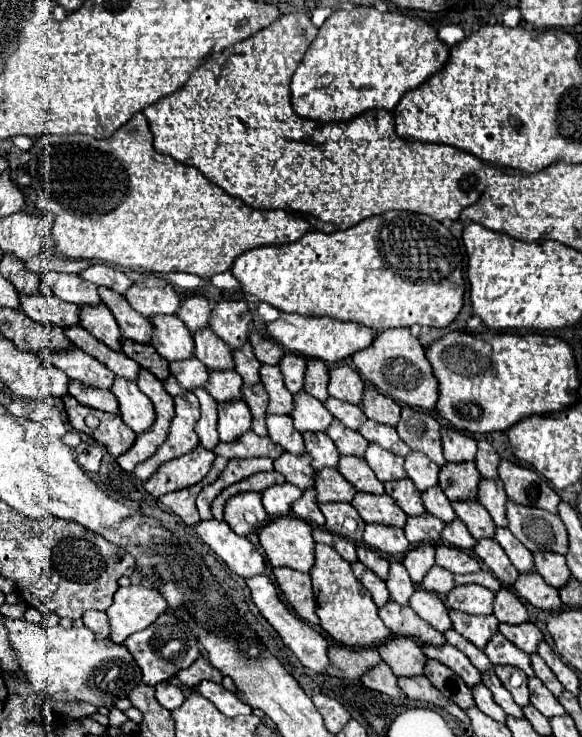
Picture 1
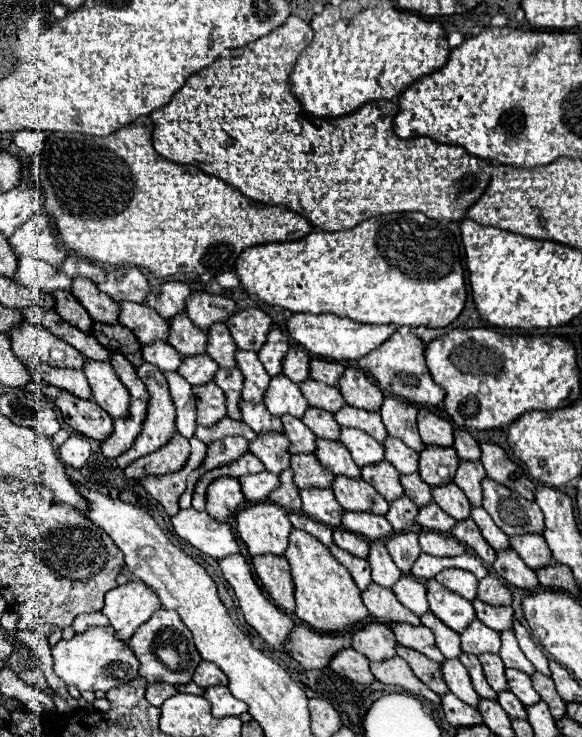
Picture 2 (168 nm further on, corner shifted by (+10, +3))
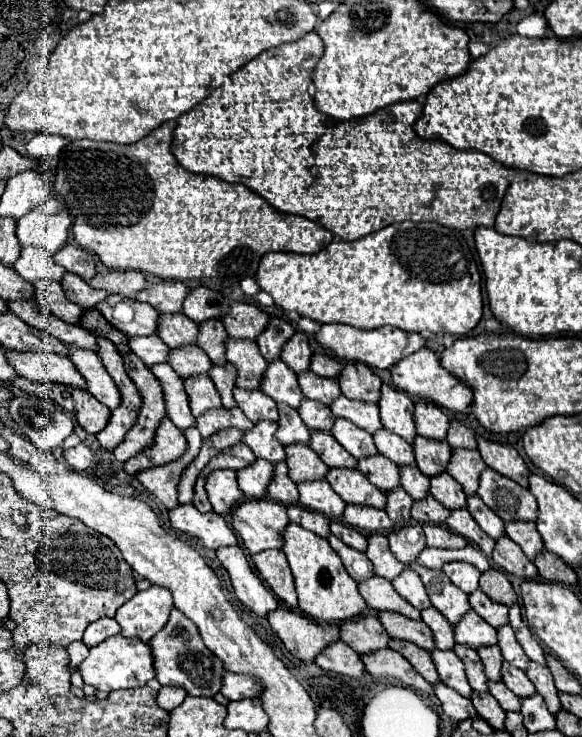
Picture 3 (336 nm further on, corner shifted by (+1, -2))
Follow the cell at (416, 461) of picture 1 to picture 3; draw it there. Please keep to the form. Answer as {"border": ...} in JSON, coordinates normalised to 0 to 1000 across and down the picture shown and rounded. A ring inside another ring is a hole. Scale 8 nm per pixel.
{"border":[[[651,583],[651,589],[641,589],[648,611],[675,624],[682,632],[713,632],[713,611],[703,600],[686,594],[682,589],[668,583]]]}

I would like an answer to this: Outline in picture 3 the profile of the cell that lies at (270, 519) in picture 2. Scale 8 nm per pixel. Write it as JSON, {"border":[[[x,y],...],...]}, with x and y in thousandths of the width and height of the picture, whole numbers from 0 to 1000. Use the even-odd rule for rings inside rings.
{"border":[[[421,678],[400,695],[397,711],[418,730],[428,752],[442,752],[462,744],[486,744],[497,700],[486,684],[466,678]]]}

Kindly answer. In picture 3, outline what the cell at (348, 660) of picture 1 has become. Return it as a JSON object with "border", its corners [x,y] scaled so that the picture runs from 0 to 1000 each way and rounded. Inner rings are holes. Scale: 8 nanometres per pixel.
{"border":[[[490,822],[462,833],[459,841],[490,879],[521,898],[541,898],[569,871],[586,868],[579,847],[541,847],[534,839],[514,836]]]}

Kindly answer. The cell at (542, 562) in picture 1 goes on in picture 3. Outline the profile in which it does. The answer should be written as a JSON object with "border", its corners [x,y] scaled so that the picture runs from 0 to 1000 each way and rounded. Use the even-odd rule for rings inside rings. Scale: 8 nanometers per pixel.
{"border":[[[871,708],[868,722],[885,738],[892,738],[892,744],[902,749],[909,760],[919,760],[919,754],[936,744],[930,725],[912,708]]]}

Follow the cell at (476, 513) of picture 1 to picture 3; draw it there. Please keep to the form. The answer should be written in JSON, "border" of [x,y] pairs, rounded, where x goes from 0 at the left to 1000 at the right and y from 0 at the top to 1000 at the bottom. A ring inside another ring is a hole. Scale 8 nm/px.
{"border":[[[768,640],[741,649],[741,665],[737,668],[744,670],[744,676],[751,681],[758,681],[771,692],[802,689],[802,670],[789,659],[789,654],[782,654]]]}

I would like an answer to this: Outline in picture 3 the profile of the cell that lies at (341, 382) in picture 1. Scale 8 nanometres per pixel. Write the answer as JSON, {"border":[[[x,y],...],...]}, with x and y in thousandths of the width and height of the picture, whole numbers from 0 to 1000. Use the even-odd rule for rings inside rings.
{"border":[[[541,480],[538,483],[538,491],[534,491],[534,502],[552,510],[552,513],[582,513],[586,502],[589,502],[589,494],[562,480]]]}

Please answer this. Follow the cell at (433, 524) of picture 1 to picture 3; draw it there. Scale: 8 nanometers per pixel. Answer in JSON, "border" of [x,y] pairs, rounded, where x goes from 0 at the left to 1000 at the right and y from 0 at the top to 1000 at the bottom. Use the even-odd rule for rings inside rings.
{"border":[[[679,662],[665,670],[665,689],[662,695],[679,708],[679,714],[699,714],[706,711],[706,687],[710,678],[692,662]]]}

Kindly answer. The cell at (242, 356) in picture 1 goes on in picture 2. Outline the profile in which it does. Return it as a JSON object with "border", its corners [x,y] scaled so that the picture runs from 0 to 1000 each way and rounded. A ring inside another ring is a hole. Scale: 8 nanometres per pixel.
{"border":[[[385,438],[361,441],[354,482],[364,484],[378,498],[399,501],[399,498],[405,498],[402,479],[405,479],[405,468],[402,468],[402,463],[399,463],[399,457],[392,452],[392,444]]]}

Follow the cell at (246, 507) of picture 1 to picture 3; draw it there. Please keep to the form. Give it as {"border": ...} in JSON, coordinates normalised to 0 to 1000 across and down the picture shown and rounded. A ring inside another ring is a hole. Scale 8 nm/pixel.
{"border":[[[373,638],[356,649],[352,665],[359,670],[359,681],[366,692],[380,700],[387,700],[404,684],[418,678],[418,668],[407,657],[407,640],[404,638]]]}

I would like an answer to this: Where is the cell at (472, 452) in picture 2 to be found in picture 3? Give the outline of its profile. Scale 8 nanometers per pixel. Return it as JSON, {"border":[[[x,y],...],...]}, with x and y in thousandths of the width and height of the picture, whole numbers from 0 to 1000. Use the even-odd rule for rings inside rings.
{"border":[[[775,573],[775,583],[768,592],[768,600],[775,608],[802,608],[802,611],[816,611],[820,608],[820,597],[809,581],[789,575],[789,573]]]}

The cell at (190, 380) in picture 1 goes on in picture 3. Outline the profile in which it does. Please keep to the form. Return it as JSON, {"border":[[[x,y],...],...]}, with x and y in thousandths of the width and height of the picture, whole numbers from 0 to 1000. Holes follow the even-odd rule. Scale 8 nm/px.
{"border":[[[249,456],[249,459],[222,459],[225,478],[235,480],[253,497],[266,497],[277,491],[287,491],[290,486],[290,469],[273,456]]]}

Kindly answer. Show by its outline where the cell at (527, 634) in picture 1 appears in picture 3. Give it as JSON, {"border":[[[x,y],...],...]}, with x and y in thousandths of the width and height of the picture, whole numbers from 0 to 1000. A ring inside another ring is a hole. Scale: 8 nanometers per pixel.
{"border":[[[816,801],[816,806],[806,806],[806,817],[809,817],[809,825],[823,836],[830,836],[830,841],[840,844],[847,852],[861,852],[861,849],[875,847],[875,839],[871,839],[875,825],[864,820],[844,817],[826,801]]]}

